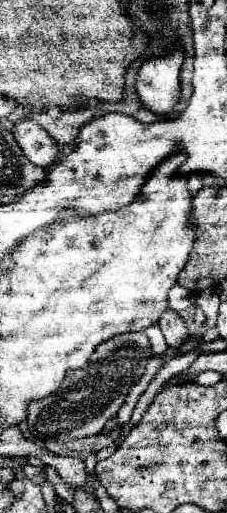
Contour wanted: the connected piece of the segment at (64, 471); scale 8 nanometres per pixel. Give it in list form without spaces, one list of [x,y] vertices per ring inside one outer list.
[[[45,451],[41,455],[41,461],[45,465],[55,467],[61,481],[67,481],[71,487],[85,487],[85,463],[83,463],[83,459],[61,457],[61,455],[55,455],[51,451]]]

